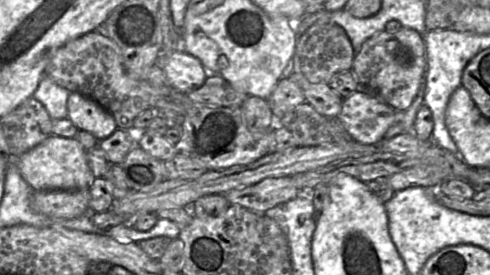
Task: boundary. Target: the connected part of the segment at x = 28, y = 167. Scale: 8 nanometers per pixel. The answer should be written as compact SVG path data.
M51 135L45 141L19 156L17 167L32 190L77 190L88 188L95 178L86 150L75 138Z

